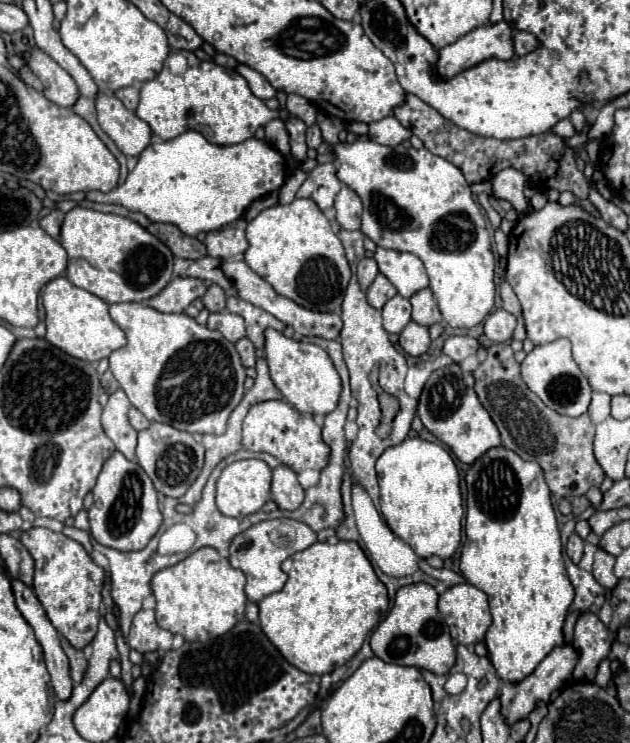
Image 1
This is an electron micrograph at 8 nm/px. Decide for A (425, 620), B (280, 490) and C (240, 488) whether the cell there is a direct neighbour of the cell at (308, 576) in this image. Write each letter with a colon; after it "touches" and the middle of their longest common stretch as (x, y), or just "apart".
A: touches (379, 622)
B: apart
C: apart

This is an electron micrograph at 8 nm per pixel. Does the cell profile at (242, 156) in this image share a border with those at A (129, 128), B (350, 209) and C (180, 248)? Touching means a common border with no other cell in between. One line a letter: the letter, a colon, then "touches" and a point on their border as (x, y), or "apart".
A: touches (145, 148)
B: apart
C: touches (176, 226)

